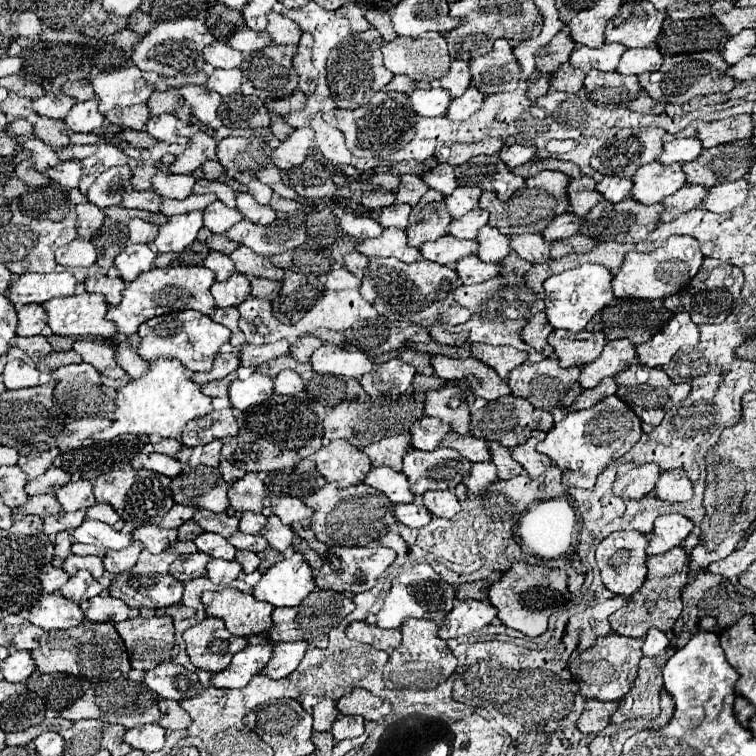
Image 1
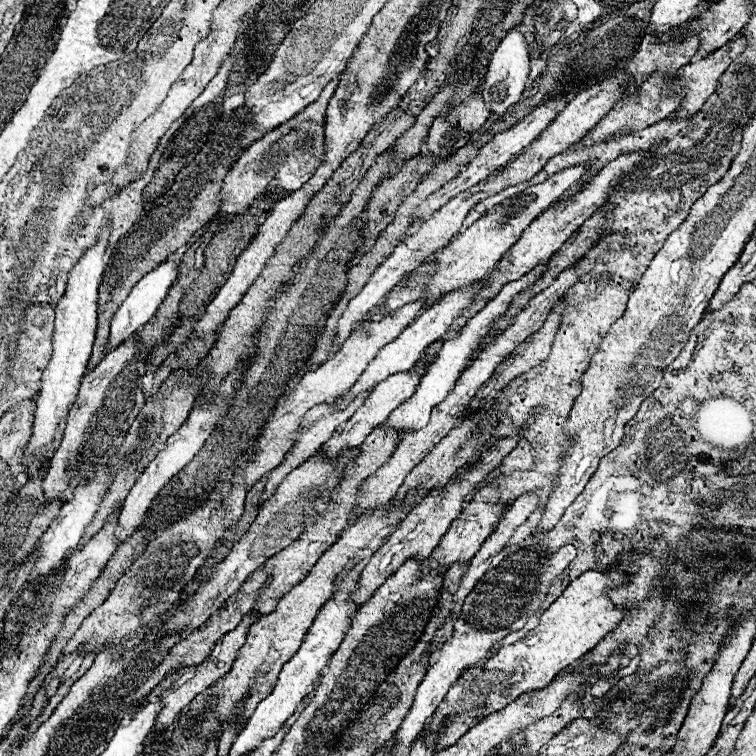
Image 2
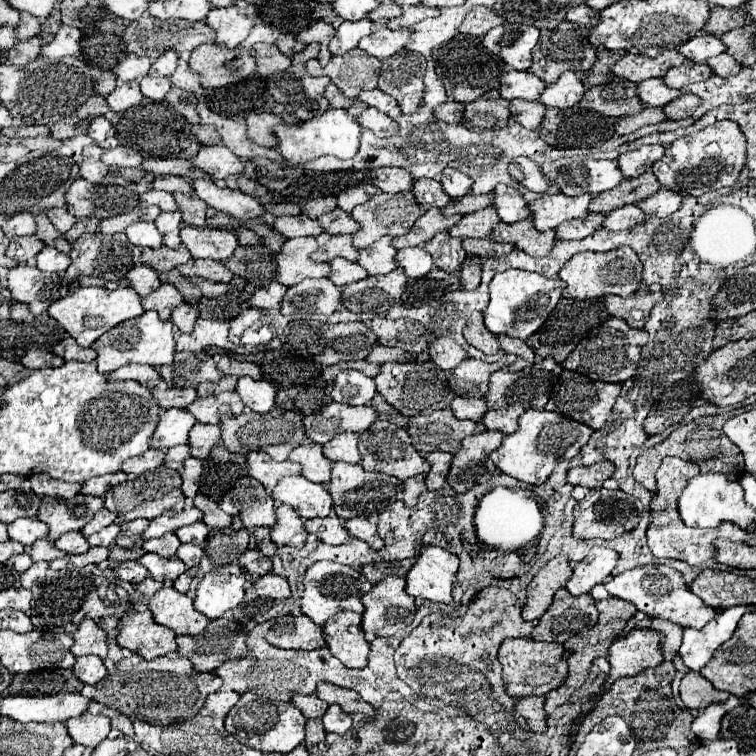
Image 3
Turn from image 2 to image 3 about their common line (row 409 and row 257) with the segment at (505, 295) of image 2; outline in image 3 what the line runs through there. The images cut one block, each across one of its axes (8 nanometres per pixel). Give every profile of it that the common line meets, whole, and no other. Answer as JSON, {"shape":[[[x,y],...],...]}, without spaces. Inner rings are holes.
{"shape":[[[422,246],[398,250],[396,260],[398,260],[398,266],[404,268],[408,278],[422,278],[424,274],[428,274],[434,268],[434,260]]]}

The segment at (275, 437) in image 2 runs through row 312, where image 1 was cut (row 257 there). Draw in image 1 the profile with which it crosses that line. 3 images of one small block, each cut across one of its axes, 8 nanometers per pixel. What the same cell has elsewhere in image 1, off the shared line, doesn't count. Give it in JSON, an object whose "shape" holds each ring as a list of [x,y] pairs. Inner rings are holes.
{"shape":[[[386,228],[378,238],[370,238],[356,244],[356,250],[368,258],[372,256],[394,256],[406,264],[420,258],[418,248],[406,246],[406,232],[400,228]]]}

